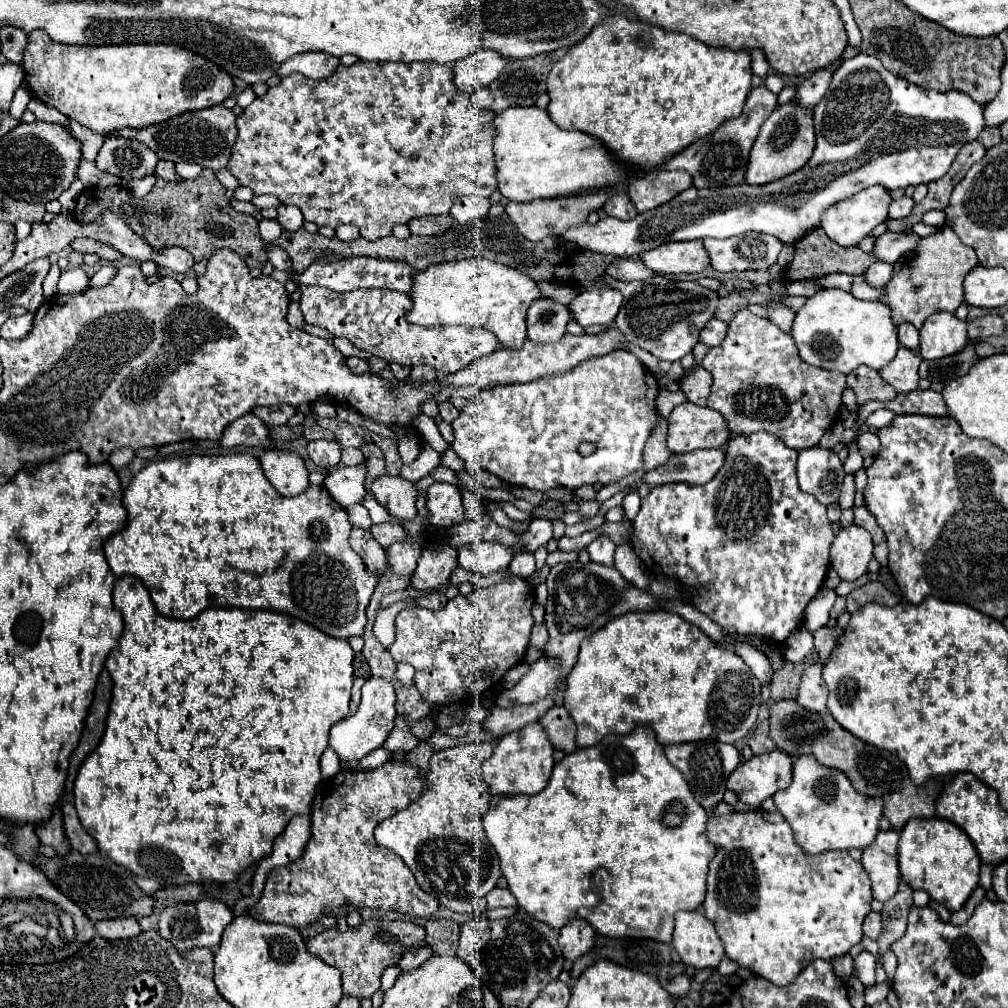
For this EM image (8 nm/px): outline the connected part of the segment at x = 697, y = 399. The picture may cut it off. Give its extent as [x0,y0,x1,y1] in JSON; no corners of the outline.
[679,366,711,406]

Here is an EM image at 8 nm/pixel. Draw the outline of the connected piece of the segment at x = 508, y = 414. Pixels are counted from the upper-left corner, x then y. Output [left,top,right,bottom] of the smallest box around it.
[451,350,659,492]

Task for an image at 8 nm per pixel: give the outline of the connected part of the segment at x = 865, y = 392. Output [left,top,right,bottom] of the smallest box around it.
[847,366,897,406]

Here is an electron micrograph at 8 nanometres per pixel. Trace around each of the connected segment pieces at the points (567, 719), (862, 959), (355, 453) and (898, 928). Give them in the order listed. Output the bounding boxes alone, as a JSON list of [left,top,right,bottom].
[[539,706,575,754],[855,952,875,988],[341,448,365,466],[879,882,913,956]]

